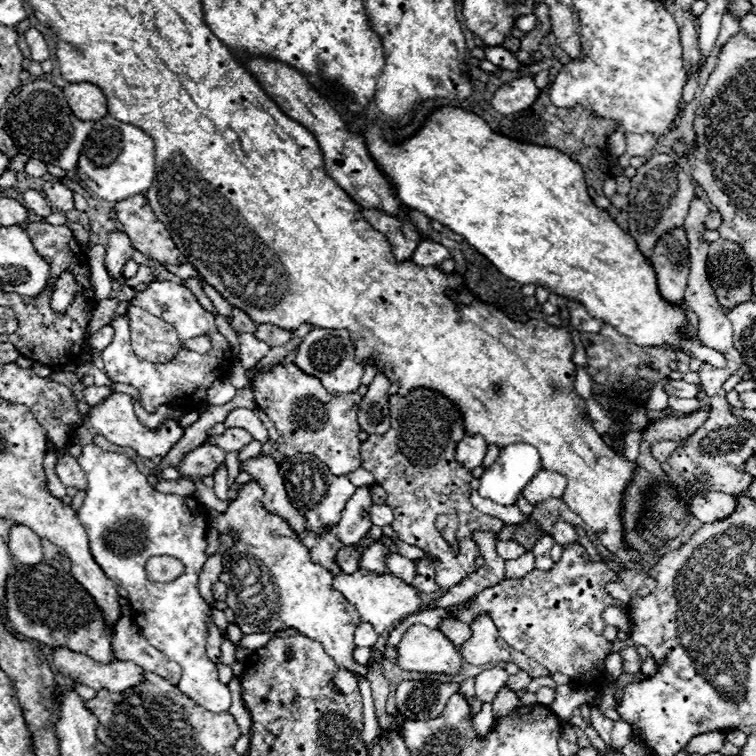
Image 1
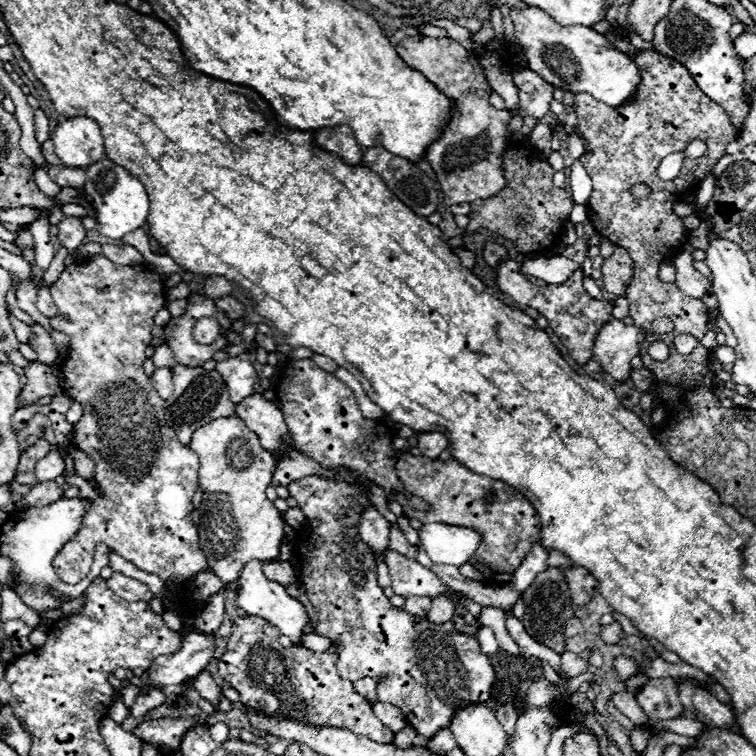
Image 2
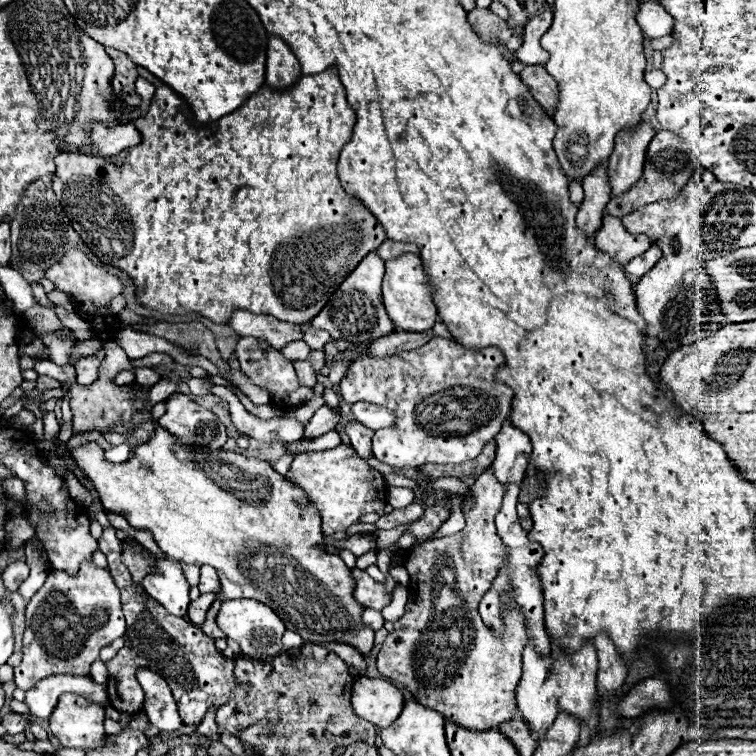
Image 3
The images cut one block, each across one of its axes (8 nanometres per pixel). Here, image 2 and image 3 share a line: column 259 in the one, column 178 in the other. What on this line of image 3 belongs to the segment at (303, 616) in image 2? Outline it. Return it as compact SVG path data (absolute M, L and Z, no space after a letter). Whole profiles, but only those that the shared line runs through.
M154 558L154 568L142 580L144 590L158 600L170 614L186 616L190 598L188 582L182 572L182 564L174 558Z

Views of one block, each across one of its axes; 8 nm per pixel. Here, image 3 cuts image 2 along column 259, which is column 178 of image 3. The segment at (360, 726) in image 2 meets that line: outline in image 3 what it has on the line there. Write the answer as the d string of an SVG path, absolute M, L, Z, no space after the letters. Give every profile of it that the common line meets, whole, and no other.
M94 502L88 506L88 512L96 516L96 520L102 524L104 532L102 538L98 540L98 548L106 554L108 558L108 570L116 582L116 586L122 592L122 608L126 614L126 632L124 632L124 648L106 662L108 666L108 700L110 706L114 706L120 712L134 714L142 708L144 692L140 684L136 682L136 670L138 668L148 668L158 674L164 672L168 678L168 684L172 688L174 700L178 704L180 718L184 724L200 724L204 714L208 712L210 706L222 706L230 698L230 690L236 684L234 682L234 660L224 658L216 646L214 638L206 636L200 628L192 626L184 618L176 618L164 610L154 598L140 600L138 598L138 586L132 580L128 568L122 562L122 542L116 536L116 528L110 526L104 508L100 502Z

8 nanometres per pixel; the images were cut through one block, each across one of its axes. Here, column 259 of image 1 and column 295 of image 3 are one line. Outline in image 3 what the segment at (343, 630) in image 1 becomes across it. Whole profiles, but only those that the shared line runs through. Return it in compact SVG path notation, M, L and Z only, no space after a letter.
M160 426L146 442L136 444L134 456L122 464L106 462L104 450L96 442L66 452L98 492L106 512L120 514L134 528L152 532L160 550L170 558L216 568L226 600L252 598L264 602L284 620L288 630L300 634L306 642L346 642L360 654L370 652L374 632L360 620L364 608L352 598L354 578L350 568L338 554L324 550L320 514L308 502L304 490L280 476L270 462L224 448L198 452L180 444L176 436Z

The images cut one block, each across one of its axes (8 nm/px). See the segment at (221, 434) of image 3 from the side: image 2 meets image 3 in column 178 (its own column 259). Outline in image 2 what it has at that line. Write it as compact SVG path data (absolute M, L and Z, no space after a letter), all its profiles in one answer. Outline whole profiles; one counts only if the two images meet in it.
M252 394L244 402L236 404L236 416L246 422L246 426L260 438L264 450L278 458L278 448L282 436L288 434L284 414L276 402L266 400L262 394Z

